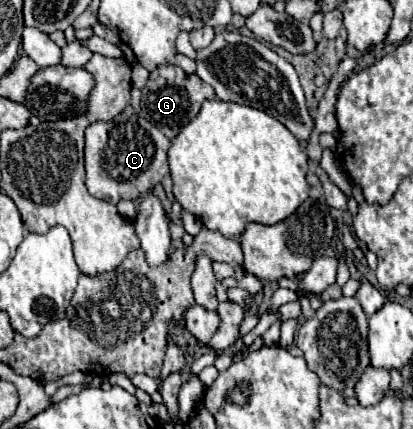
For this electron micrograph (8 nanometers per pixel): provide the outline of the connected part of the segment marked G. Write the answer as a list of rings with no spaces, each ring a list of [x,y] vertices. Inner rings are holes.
[[[174,66],[172,68],[172,76],[168,78],[156,78],[148,80],[146,86],[142,88],[142,116],[156,128],[160,128],[160,132],[164,132],[164,136],[168,136],[170,140],[176,136],[176,132],[180,132],[180,128],[184,128],[184,124],[188,124],[200,110],[200,104],[204,100],[212,100],[214,96],[214,88],[210,84],[204,84],[204,80],[200,80],[196,74],[186,74],[182,68]]]

